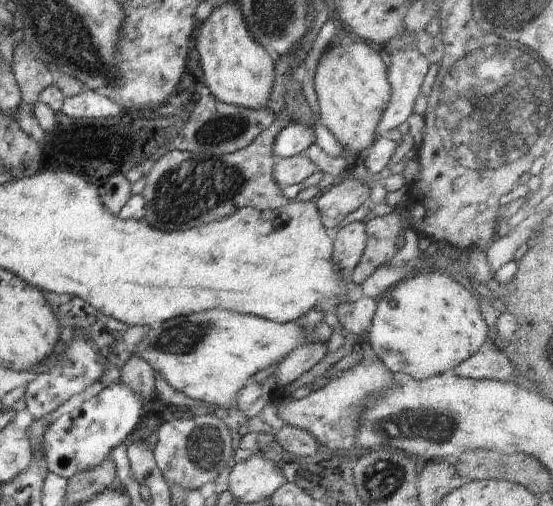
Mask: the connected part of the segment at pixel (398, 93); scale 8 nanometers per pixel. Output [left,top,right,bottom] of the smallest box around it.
[374,48,431,138]

